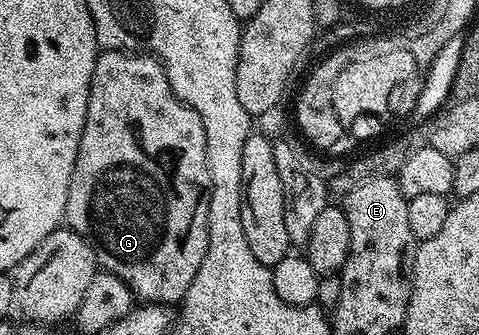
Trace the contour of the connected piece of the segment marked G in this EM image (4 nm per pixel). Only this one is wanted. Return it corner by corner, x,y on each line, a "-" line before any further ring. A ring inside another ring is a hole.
102,51
98,55
95,70
91,74
87,114
85,115
79,150
75,158
75,170
71,174
71,186
67,190
64,223
93,245
98,265
104,271
123,278
123,282
127,282
127,286
138,301
166,306
180,305
184,301
195,274
199,274
199,262
203,262
209,245
209,194
211,189
209,186
208,153
207,134
199,114
194,108
184,104
169,89
165,67
161,65
161,61
156,56
106,51

